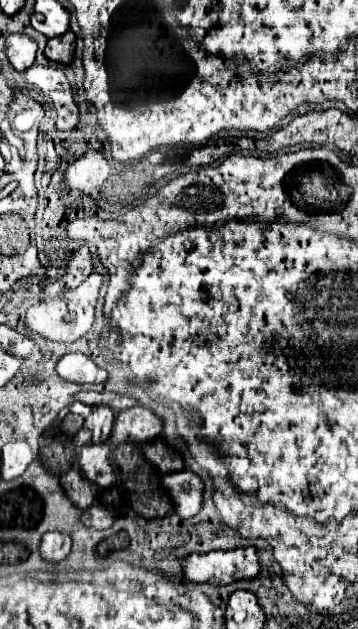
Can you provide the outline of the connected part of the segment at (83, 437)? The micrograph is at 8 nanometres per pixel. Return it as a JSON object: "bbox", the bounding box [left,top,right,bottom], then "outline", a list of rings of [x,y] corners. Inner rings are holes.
{"bbox":[63,401,115,445],"outline":[[[77,401],[77,403],[69,405],[63,413],[79,413],[83,417],[83,425],[77,431],[77,439],[83,445],[105,443],[109,439],[111,427],[115,423],[115,411],[111,407],[105,407],[105,405],[91,407],[91,405]]]}

